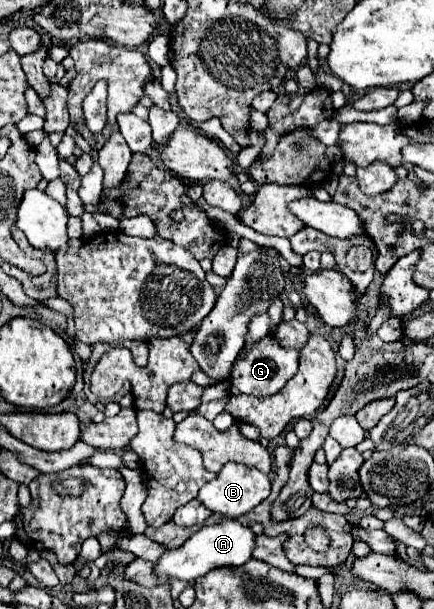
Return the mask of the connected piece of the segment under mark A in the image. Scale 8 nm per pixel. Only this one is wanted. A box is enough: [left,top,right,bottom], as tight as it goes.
[156,520,256,580]

